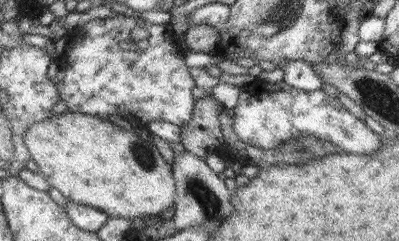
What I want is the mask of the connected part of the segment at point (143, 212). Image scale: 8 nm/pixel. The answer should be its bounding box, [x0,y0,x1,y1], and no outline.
[24,110,176,220]

